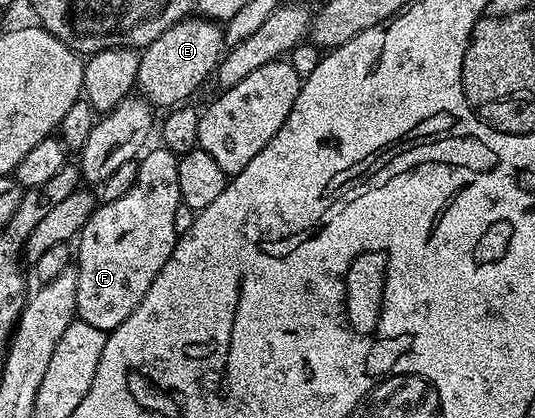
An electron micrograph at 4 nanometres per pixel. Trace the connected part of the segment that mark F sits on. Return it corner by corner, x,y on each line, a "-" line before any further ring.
156,146
152,152
144,151
137,174
130,181
131,185
120,196
113,197
108,204
100,203
80,230
77,251
73,256
77,270
77,316
89,326
97,326
97,330
106,333
121,326
121,322
125,322
125,318
129,318
129,314
133,314
133,310
141,306
141,298
149,294
153,278
157,278
161,266
169,262
169,254
173,254
177,239
173,217
181,203
181,186
177,186
178,165
179,157
168,148

